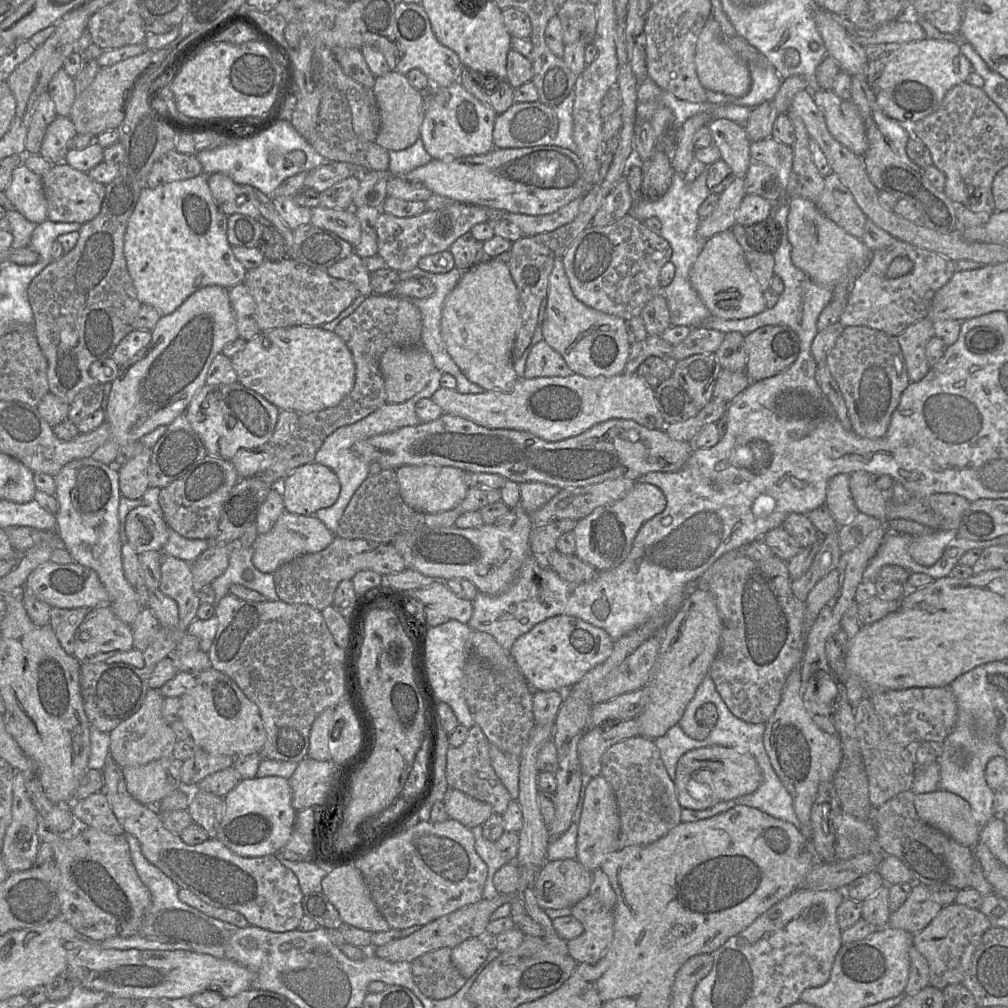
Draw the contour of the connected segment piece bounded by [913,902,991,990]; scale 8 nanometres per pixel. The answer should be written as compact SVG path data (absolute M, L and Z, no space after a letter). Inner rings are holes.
M954 902L944 906L928 926L915 933L913 945L928 962L930 984L943 990L949 985L963 983L973 954L990 927L988 917L979 909Z

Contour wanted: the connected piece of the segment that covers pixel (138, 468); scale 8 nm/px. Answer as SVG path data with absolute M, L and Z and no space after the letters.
M152 449L143 450L117 467L119 473L119 489L121 495L129 499L140 499L149 486L149 464Z

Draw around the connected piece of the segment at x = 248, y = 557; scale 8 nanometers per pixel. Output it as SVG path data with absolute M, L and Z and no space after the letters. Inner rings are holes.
M236 543L231 547L228 567L210 583L215 592L213 603L215 606L229 593L233 584L241 584L255 590L265 596L268 601L279 600L275 590L274 573L259 571L252 562L253 554L253 546L242 547Z

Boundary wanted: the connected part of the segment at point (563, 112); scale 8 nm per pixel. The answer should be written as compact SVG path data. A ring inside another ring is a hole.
M572 92L556 106L545 105L539 100L512 104L495 118L492 133L494 147L507 149L556 145L567 148L578 155L578 148L573 140L573 101Z

